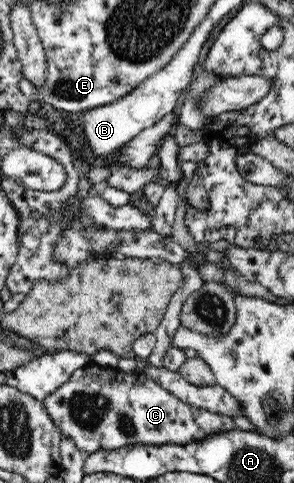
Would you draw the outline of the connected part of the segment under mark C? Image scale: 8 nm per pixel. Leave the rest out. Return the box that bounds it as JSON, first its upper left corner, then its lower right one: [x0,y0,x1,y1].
[44,362,234,454]

